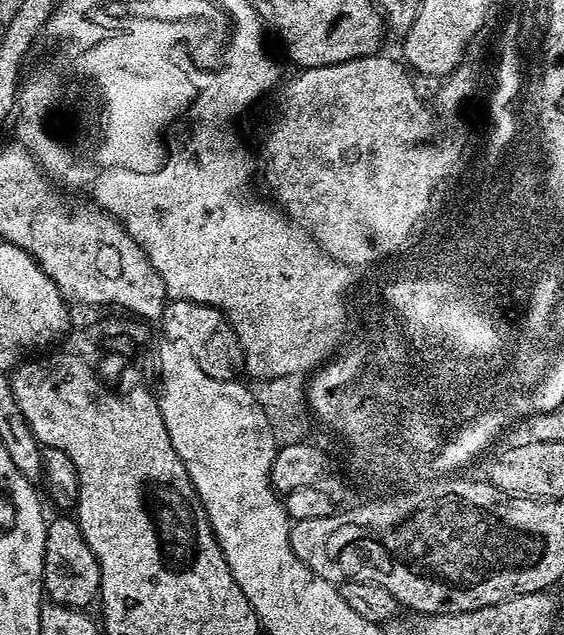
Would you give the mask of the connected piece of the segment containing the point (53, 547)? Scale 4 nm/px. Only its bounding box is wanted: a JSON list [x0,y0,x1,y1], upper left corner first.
[42,518,102,609]

